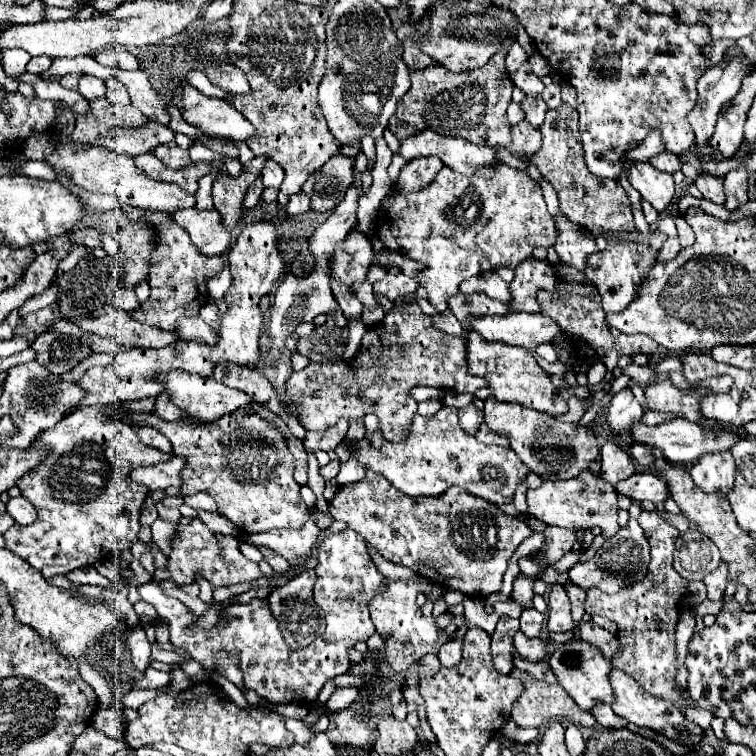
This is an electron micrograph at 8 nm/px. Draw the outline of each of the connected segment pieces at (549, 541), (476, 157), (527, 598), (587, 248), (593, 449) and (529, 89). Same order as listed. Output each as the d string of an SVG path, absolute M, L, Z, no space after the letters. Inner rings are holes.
M547 526L545 528L545 544L543 550L547 552L543 560L537 560L541 570L553 562L557 562L561 556L573 550L573 544L577 540L577 530L575 528L557 528L557 526Z
M429 128L401 140L399 156L403 156L405 160L413 160L421 156L437 156L451 170L467 176L475 172L479 166L493 164L497 160L491 146L479 148L463 138L443 136Z
M517 576L515 582L513 582L513 594L511 594L511 600L519 602L523 608L531 608L531 598L533 598L533 582L537 580L535 578L529 578L529 576Z
M557 214L553 220L557 226L557 242L553 248L557 250L561 262L567 262L583 272L585 258L597 252L595 234L589 228L571 222L565 214Z
M495 398L485 400L485 424L493 432L501 432L511 436L511 448L517 452L519 460L535 474L545 480L567 480L583 472L591 460L599 456L599 446L593 436L587 436L587 428L577 428L577 424L563 424L549 414L535 412L533 408L499 402Z
M529 62L521 64L521 68L511 76L511 80L513 80L513 84L519 86L525 94L541 94L543 88L545 88L543 82L541 82L541 78L537 78L537 76L531 72L531 64L529 64Z

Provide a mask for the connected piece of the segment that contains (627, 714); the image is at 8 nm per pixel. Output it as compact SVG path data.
M613 668L609 680L611 680L613 692L615 692L615 700L613 700L611 708L613 708L615 714L623 716L627 722L631 722L631 724L635 724L635 726L651 728L651 730L655 730L655 732L659 732L659 734L663 734L663 736L667 736L667 738L671 738L671 740L683 744L683 746L693 746L693 744L697 744L697 742L701 740L703 730L701 730L697 724L685 720L685 716L679 712L679 708L675 708L671 702L659 700L659 698L651 696L649 692L645 692L631 676L625 674L623 670Z

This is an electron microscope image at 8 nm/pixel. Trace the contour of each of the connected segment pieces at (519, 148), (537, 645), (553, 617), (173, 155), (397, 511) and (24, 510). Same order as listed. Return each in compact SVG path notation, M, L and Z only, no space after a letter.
M521 120L511 128L511 132L513 132L513 144L509 146L511 152L535 154L541 148L541 130L531 122Z
M517 632L513 644L519 656L529 662L541 662L547 656L547 642L541 638L527 638L523 632Z
M551 584L547 606L549 606L549 612L547 612L547 630L549 632L567 632L567 630L577 628L577 624L571 620L571 604L561 584Z
M175 142L171 144L161 144L153 150L153 154L171 170L181 170L185 166L189 166L189 154L187 150L179 148Z
M367 472L367 476L361 482L341 486L333 502L329 502L329 512L335 520L347 522L347 526L361 534L371 546L375 546L385 560L405 566L419 576L425 576L451 590L461 590L465 596L475 598L485 598L501 590L501 580L507 570L509 558L513 556L517 546L531 536L531 528L523 520L501 512L495 504L471 496L461 488L449 488L439 496L413 498L399 492L387 478L375 472Z
M17 496L17 498L11 498L7 502L7 512L15 518L17 524L33 524L37 520L37 512L35 512L35 506L25 498L25 496Z

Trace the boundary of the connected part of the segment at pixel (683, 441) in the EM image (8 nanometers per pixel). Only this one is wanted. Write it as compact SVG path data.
M675 418L675 420L663 422L663 424L653 426L653 428L645 426L641 422L635 422L631 426L631 436L633 436L635 442L649 444L655 450L661 450L663 456L665 456L665 460L669 460L669 462L693 462L693 460L697 460L703 454L729 450L741 438L739 434L733 434L733 432L729 432L725 428L719 428L719 432L711 432L711 428L697 426L697 424L693 424L689 420L683 420L683 418Z

